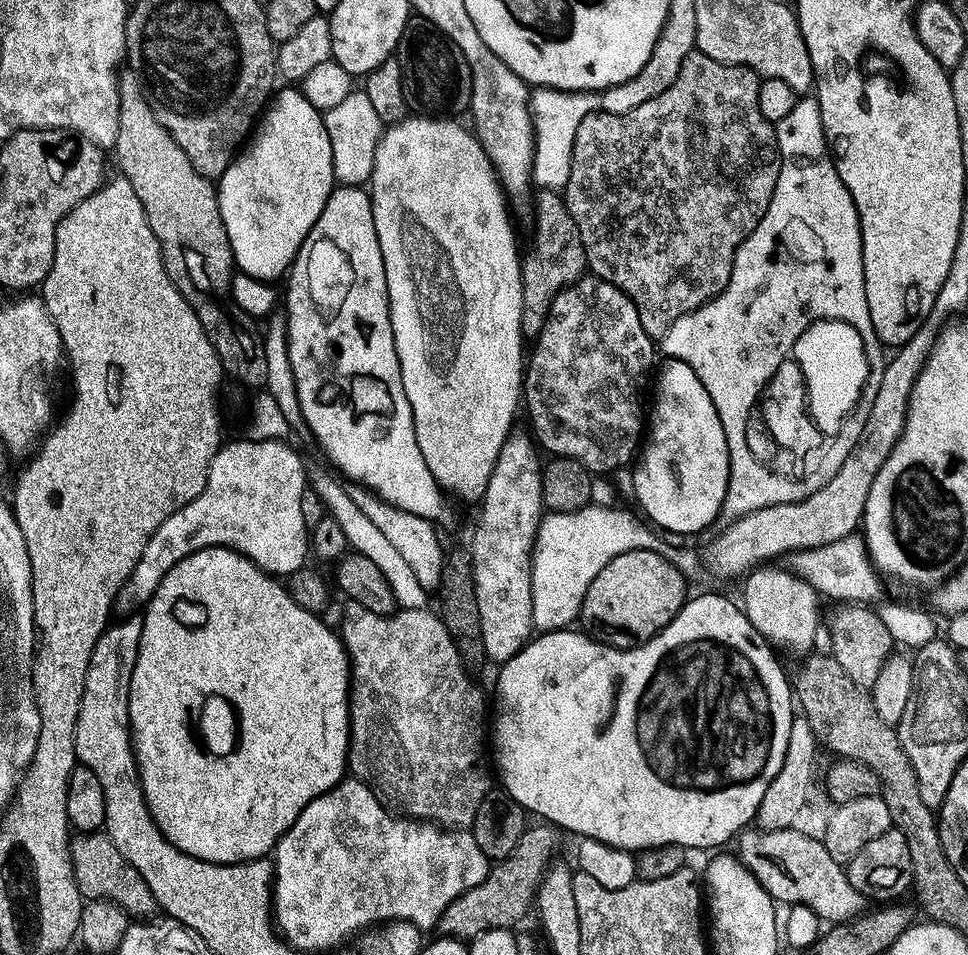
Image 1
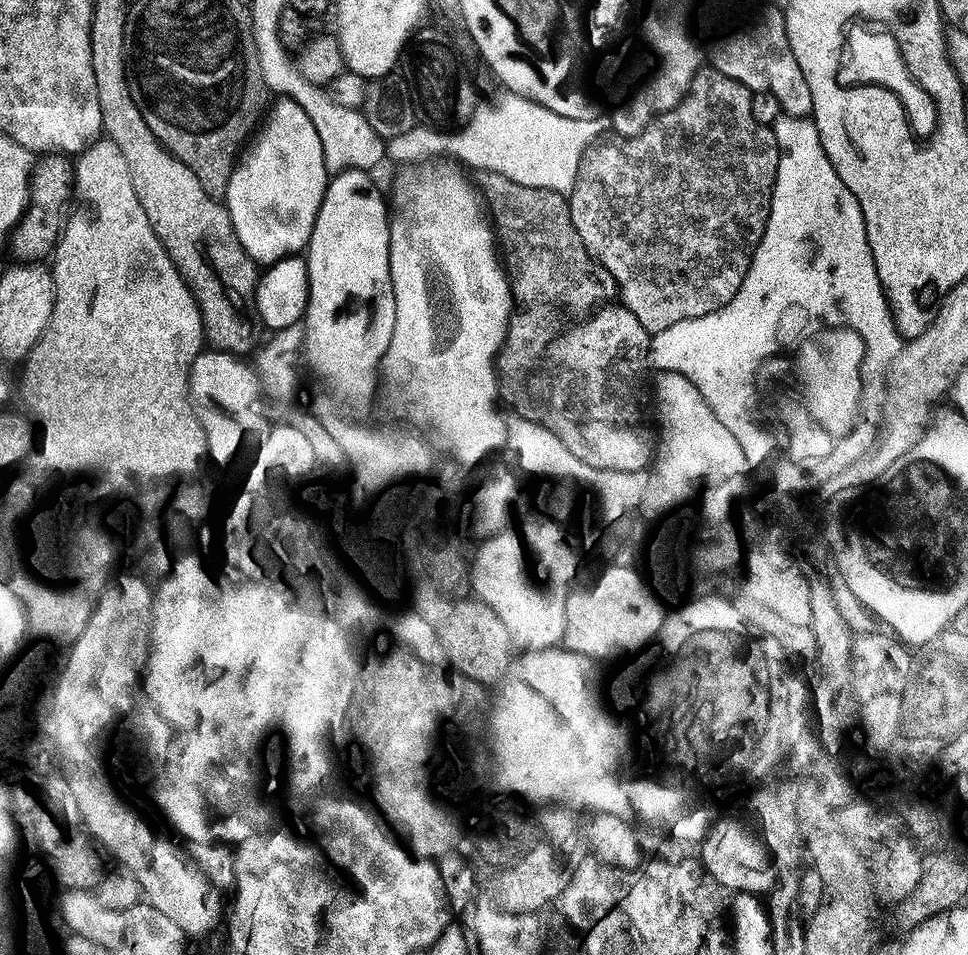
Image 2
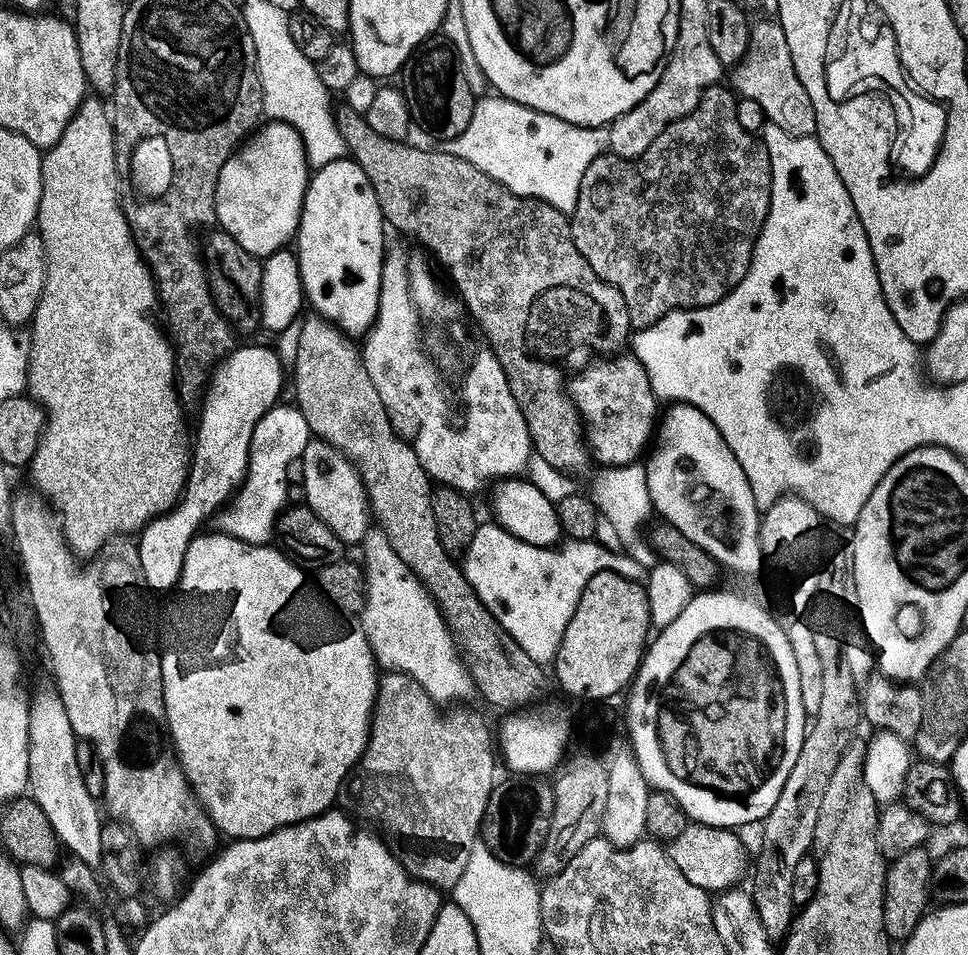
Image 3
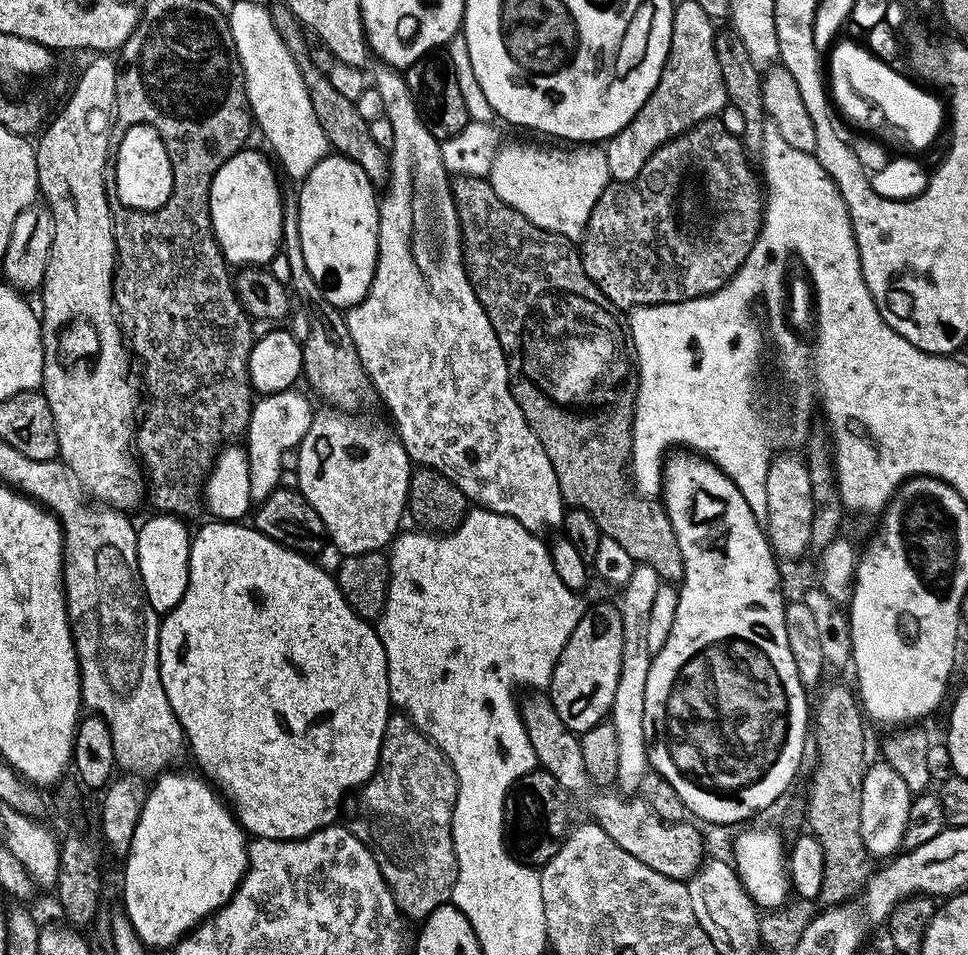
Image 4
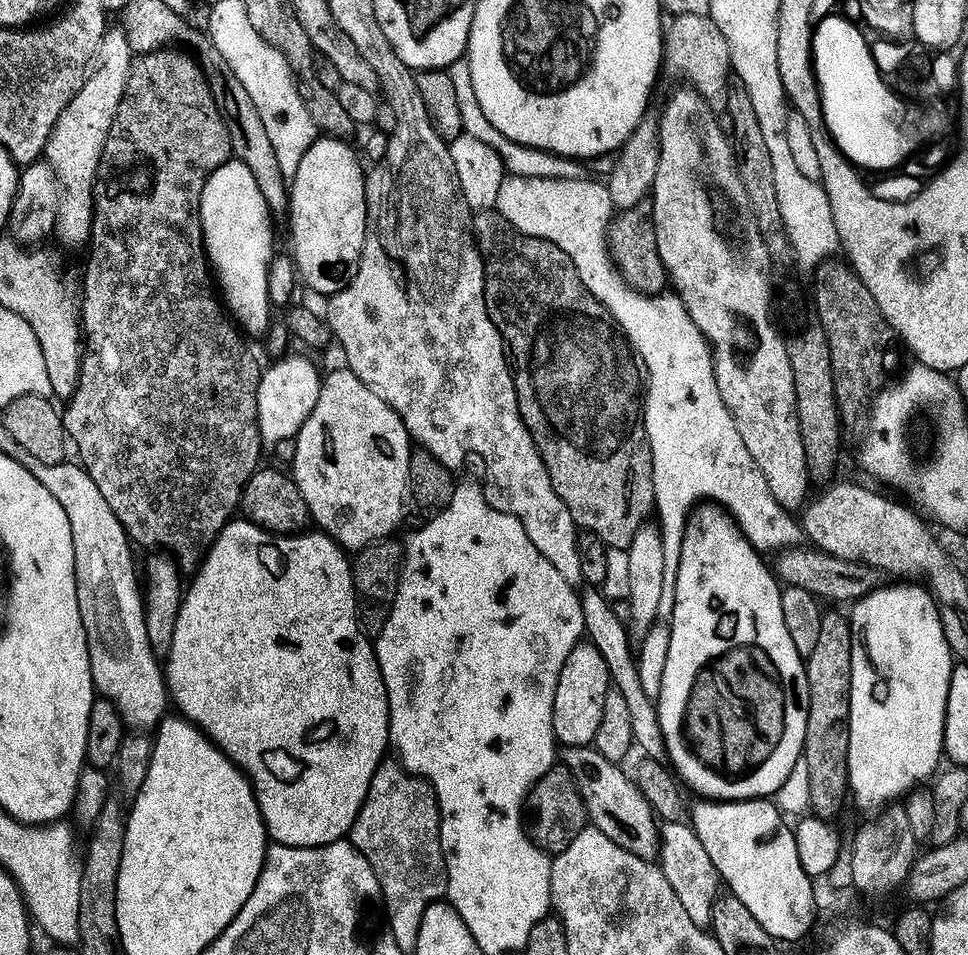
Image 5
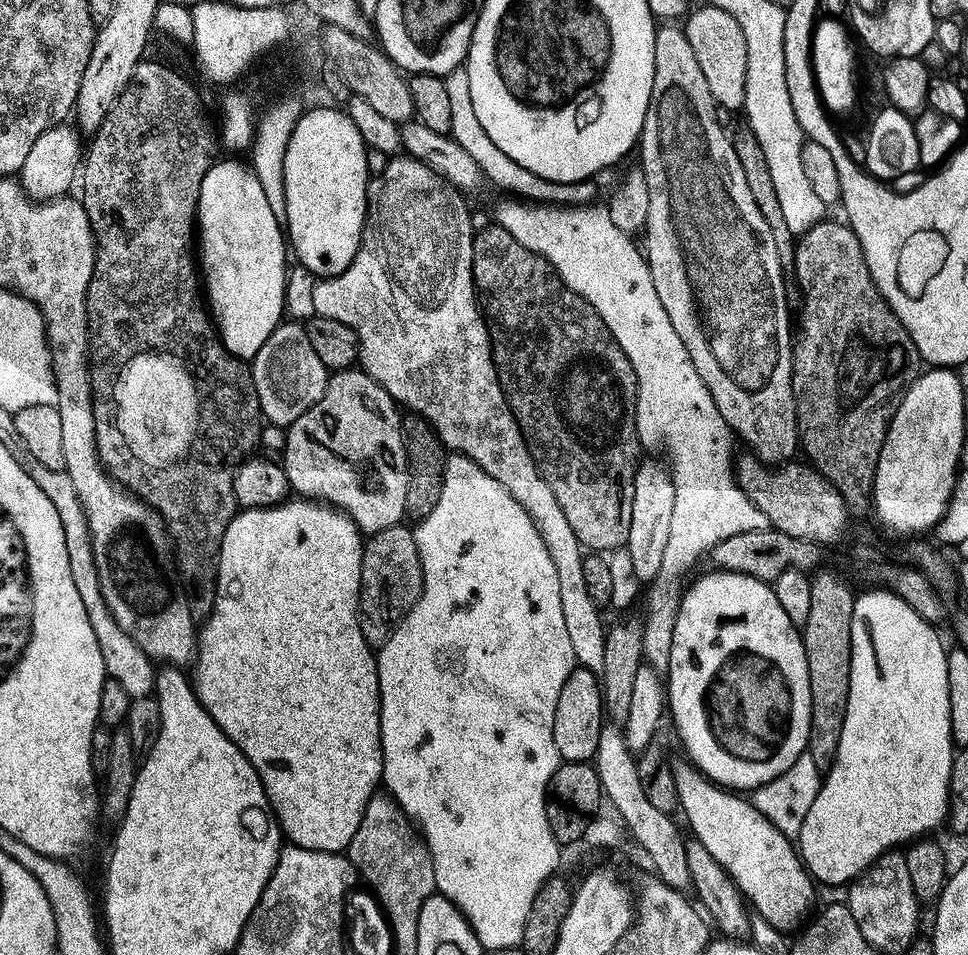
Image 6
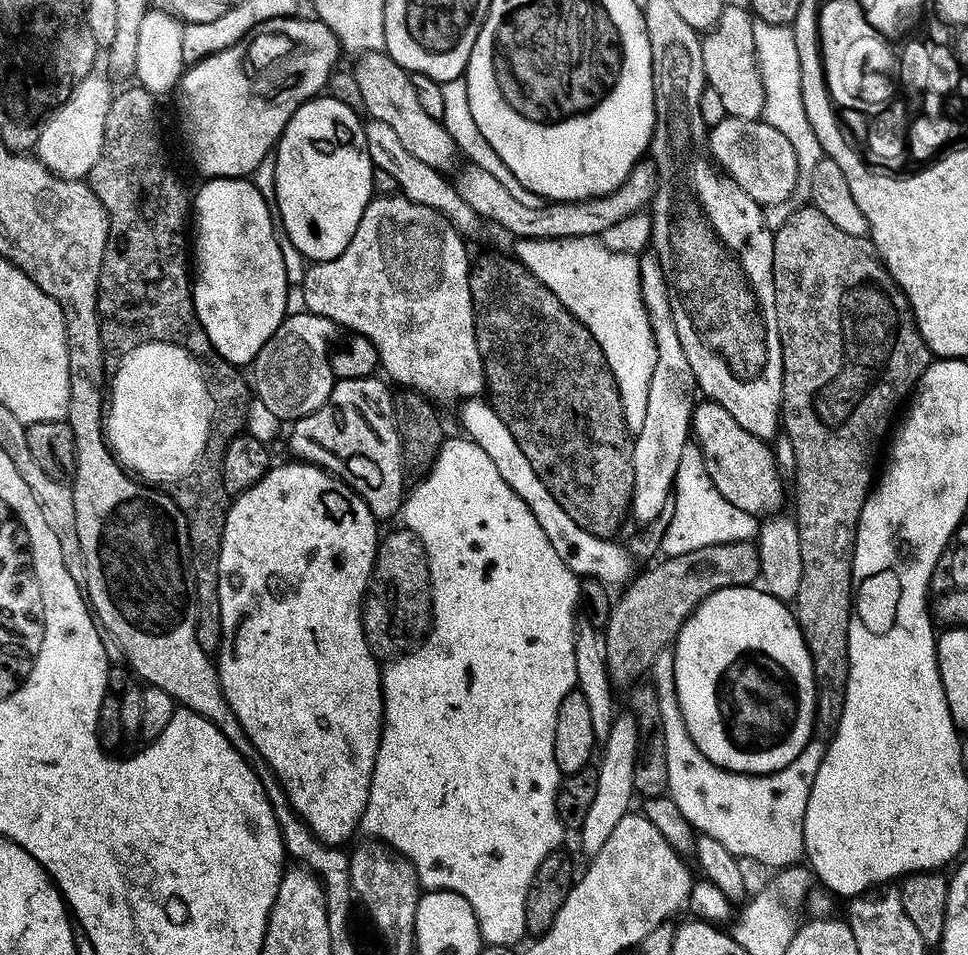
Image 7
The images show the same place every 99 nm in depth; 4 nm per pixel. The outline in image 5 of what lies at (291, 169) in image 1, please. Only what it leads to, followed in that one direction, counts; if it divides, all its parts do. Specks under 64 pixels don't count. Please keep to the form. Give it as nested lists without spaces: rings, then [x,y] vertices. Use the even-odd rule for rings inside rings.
[[[233,158],[208,176],[200,195],[200,225],[204,231],[204,251],[231,319],[245,333],[267,333],[270,325],[268,264],[274,255],[274,223],[250,167]]]

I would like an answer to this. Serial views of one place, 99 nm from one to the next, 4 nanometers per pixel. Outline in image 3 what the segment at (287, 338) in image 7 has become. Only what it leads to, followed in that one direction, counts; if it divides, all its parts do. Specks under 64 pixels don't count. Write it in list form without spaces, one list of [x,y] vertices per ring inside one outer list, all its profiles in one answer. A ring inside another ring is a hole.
[[[291,403],[283,404],[269,409],[254,428],[244,481],[214,516],[214,522],[220,527],[217,529],[223,535],[233,536],[247,544],[268,544],[273,539],[276,520],[289,503],[286,466],[304,455],[310,439],[308,423],[306,418],[302,418],[300,409]]]

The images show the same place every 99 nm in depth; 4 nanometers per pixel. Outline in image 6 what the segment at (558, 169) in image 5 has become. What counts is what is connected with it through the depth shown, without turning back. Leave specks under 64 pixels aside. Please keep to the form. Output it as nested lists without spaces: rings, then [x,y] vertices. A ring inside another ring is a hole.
[[[467,67],[455,68],[444,77],[446,82],[446,98],[450,101],[450,136],[456,140],[458,146],[462,146],[474,162],[477,163],[483,172],[483,179],[489,184],[497,184],[500,188],[505,188],[508,194],[516,198],[523,198],[528,202],[541,202],[543,204],[554,204],[557,206],[584,206],[595,194],[595,183],[581,182],[578,184],[559,184],[550,182],[546,178],[538,178],[538,174],[530,174],[514,158],[506,158],[490,138],[486,138],[486,130],[482,130],[482,122],[474,115],[474,101],[470,98],[470,74]]]

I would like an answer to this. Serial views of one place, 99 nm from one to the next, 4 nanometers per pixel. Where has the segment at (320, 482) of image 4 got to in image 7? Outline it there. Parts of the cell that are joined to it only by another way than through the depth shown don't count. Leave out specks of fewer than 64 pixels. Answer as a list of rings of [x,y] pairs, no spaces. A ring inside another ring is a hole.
[[[376,376],[336,380],[330,390],[330,398],[326,398],[326,402],[318,406],[318,410],[295,421],[291,425],[292,433],[288,436],[288,444],[292,447],[292,452],[296,455],[293,457],[297,461],[316,464],[343,480],[364,499],[366,506],[370,506],[370,510],[380,522],[390,519],[395,512],[397,515],[406,499],[406,469],[404,459],[400,457],[400,439],[392,409],[393,393],[388,392],[387,387],[389,388],[389,385]]]

